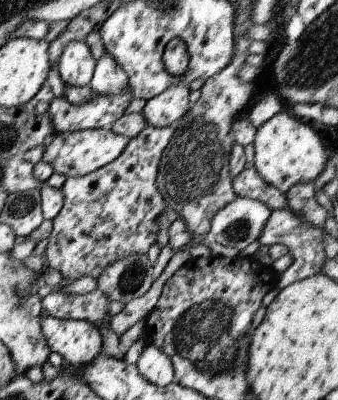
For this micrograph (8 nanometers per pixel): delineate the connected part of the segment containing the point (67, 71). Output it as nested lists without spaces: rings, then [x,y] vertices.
[[[88,41],[69,42],[58,59],[57,73],[64,87],[83,87],[90,82],[95,61]]]

